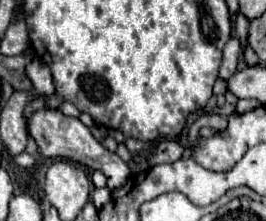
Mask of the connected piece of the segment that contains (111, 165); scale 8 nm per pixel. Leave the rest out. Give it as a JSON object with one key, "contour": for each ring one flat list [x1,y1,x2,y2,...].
{"contour":[[42,109,36,111,30,117,30,125,28,125,30,135,36,139,40,155,42,157,60,157,60,159,72,159,80,165,86,165,90,169,98,169,106,175,108,179,108,189,114,191,116,187,124,185,124,179,128,179,128,175,132,175,130,167,112,151,108,151,106,147,100,145,100,141,96,141,92,137,92,133,88,131,88,127,74,117,66,117,60,111,52,111,52,109]]}

